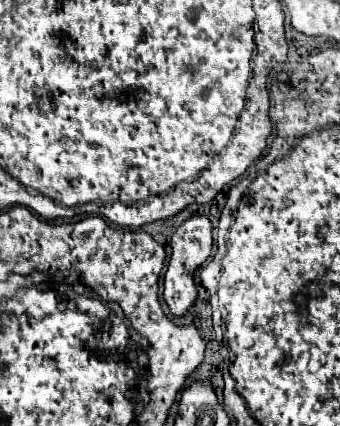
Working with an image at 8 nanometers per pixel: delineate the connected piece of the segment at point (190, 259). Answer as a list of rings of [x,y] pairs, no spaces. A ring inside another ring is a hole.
[[[195,215],[191,219],[187,219],[171,237],[171,259],[169,259],[169,267],[165,273],[163,297],[165,297],[169,311],[175,317],[183,317],[189,311],[189,307],[195,303],[197,285],[193,281],[193,275],[195,275],[197,267],[209,257],[209,253],[211,253],[211,223],[203,215]]]

